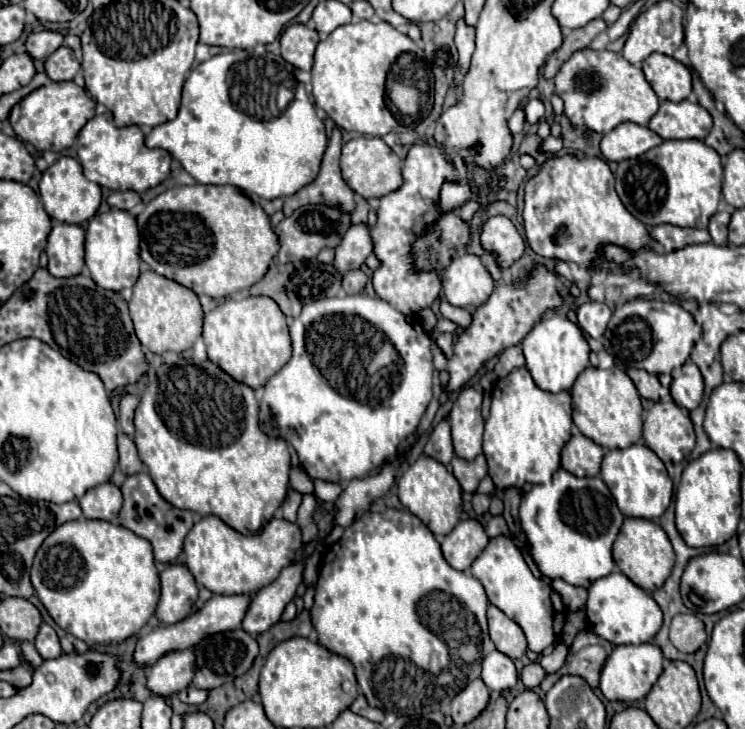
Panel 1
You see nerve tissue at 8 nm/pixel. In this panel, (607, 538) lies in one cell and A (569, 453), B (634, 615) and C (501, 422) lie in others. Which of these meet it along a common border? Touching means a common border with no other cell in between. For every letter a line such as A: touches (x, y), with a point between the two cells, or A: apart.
A: touches (578, 475)
B: touches (601, 577)
C: touches (547, 482)

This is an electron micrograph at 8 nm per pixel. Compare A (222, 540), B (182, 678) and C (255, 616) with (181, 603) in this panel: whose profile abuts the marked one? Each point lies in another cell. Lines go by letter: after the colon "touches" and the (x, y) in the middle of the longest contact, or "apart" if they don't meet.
A: touches (191, 573)
B: apart
C: apart

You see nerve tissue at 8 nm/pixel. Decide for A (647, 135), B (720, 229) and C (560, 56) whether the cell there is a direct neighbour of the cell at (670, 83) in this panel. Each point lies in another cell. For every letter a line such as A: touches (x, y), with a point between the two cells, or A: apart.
A: apart
B: apart
C: apart

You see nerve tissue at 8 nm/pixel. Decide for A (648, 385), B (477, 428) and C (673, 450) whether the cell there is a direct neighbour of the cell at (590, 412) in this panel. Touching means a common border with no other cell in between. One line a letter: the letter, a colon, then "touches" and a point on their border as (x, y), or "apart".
A: touches (633, 384)
B: apart
C: touches (642, 425)

